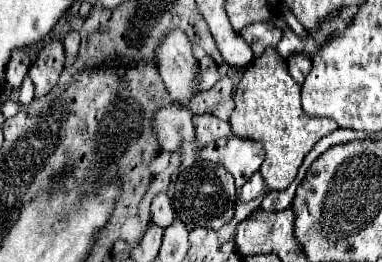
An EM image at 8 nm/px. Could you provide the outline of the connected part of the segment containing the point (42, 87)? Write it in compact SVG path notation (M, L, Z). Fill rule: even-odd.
M51 40L39 50L39 56L29 70L29 78L35 84L37 98L51 92L51 88L59 82L63 64L65 64L65 52L61 40Z

